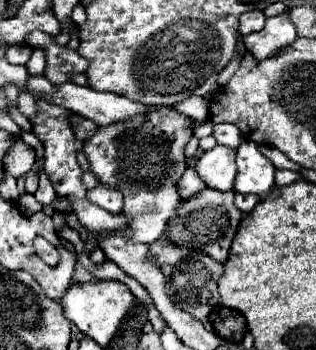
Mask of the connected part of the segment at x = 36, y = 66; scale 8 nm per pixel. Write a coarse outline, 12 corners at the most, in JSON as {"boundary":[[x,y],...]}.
{"boundary":[[41,48],[33,49],[27,63],[29,74],[42,74],[46,53]]}

